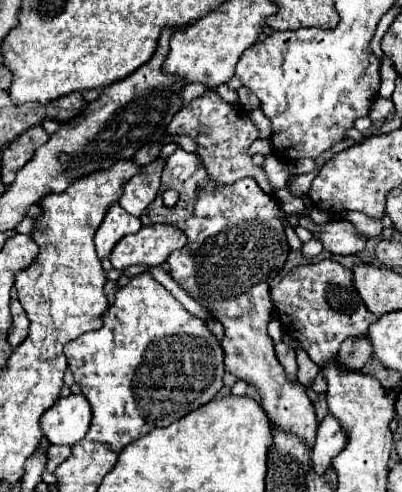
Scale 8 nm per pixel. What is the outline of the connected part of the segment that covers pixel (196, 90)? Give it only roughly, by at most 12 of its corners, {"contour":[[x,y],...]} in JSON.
{"contour":[[186,84],[180,102],[186,102],[198,98],[208,88],[200,84]]}

